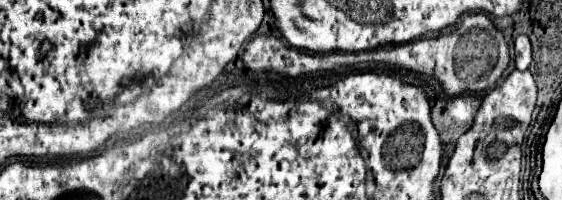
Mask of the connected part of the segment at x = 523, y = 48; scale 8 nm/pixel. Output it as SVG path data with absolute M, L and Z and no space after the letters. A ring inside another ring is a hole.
M518 35L514 41L514 61L516 61L516 69L520 71L526 71L528 65L532 63L530 39L526 35Z

